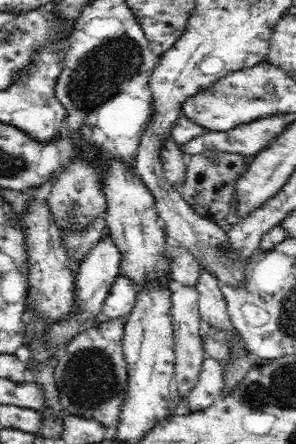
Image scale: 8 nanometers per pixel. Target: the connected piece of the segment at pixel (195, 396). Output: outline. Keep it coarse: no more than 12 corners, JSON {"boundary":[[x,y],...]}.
{"boundary":[[205,358],[182,411],[208,408],[224,394],[224,366]]}

